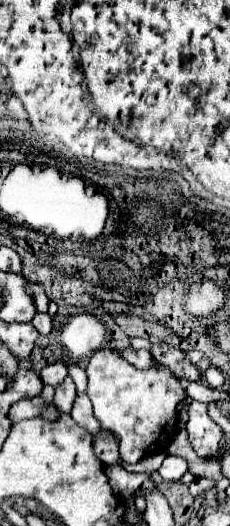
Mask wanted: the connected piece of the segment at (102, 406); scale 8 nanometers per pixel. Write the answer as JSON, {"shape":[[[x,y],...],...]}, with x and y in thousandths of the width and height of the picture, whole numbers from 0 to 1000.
{"shape":[[[435,663],[383,686],[374,713],[409,793],[461,819],[487,819],[522,831],[522,865],[548,880],[600,880],[696,842],[704,850],[730,850],[765,823],[774,766],[809,755],[809,743],[783,736],[774,721],[722,705],[722,698],[678,694],[670,702],[609,705],[513,671]]]}

